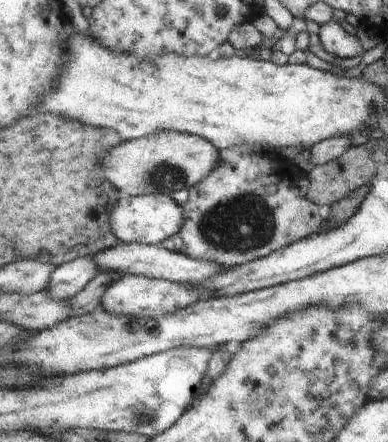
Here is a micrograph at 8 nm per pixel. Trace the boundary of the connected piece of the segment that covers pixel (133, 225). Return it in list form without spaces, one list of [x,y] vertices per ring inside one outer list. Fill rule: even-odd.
[[[155,194],[121,198],[110,213],[110,228],[119,242],[139,242],[161,245],[168,237],[178,234],[185,224],[184,206],[179,205],[170,194]]]

